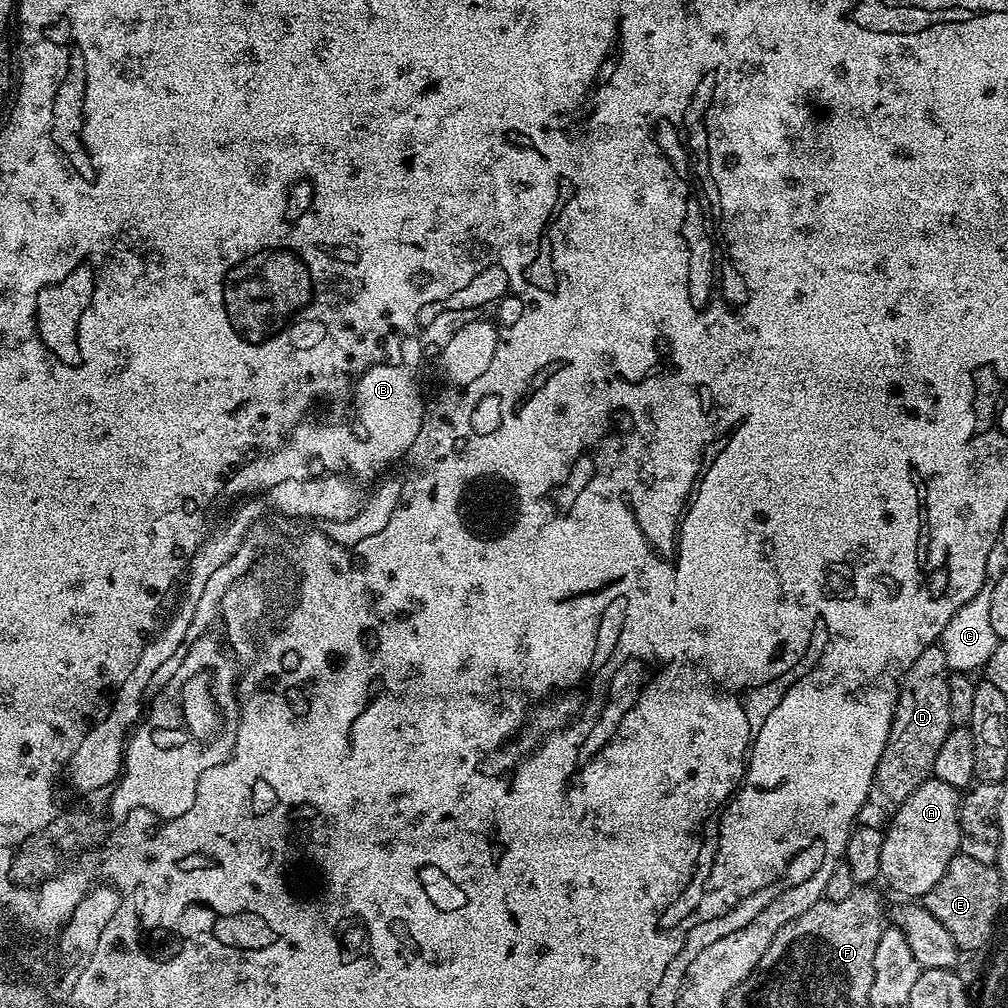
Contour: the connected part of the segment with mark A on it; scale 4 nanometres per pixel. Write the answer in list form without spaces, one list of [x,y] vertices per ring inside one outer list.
[[[929,778],[898,806],[883,829],[882,866],[883,883],[888,883],[904,898],[922,898],[946,874],[946,866],[960,852],[960,801],[957,789],[946,782]]]

